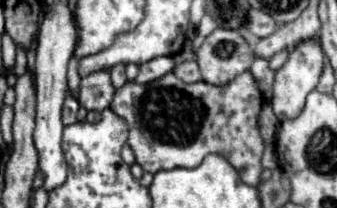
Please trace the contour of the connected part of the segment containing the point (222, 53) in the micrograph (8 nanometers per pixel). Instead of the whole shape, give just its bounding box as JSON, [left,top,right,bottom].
[196,28,254,86]

